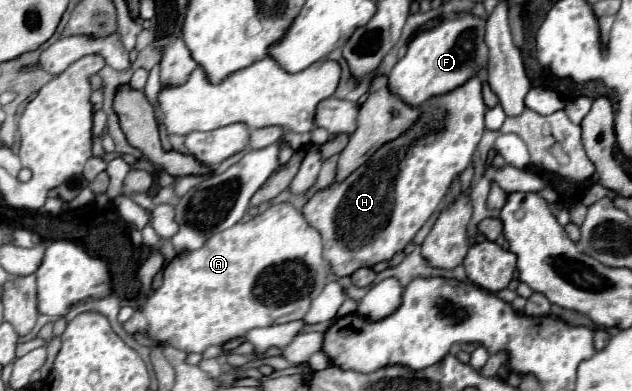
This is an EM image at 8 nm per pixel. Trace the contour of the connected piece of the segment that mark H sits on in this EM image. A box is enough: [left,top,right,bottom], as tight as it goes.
[302,76,486,276]

